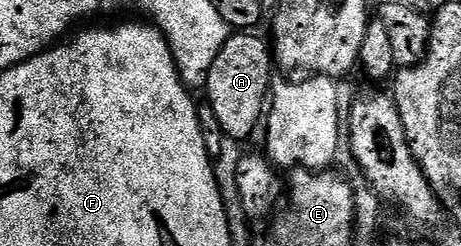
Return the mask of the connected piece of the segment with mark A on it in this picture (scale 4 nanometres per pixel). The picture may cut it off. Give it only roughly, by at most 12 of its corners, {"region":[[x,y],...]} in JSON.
{"region":[[235,32],[205,101],[228,139],[250,139],[273,85],[266,37]]}

